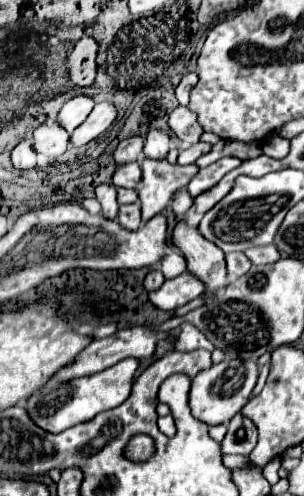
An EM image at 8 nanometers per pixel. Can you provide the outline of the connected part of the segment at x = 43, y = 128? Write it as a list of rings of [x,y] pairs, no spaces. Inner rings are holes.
[[[59,122],[37,126],[37,130],[33,134],[33,148],[39,154],[61,156],[67,150],[67,146],[69,146],[69,134],[61,128]],[[41,138],[49,138],[49,140],[45,140],[45,144],[41,144]]]

